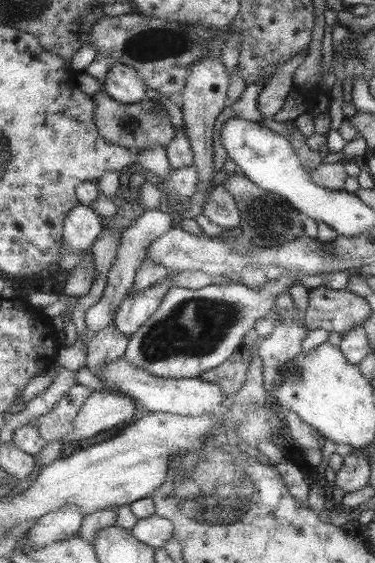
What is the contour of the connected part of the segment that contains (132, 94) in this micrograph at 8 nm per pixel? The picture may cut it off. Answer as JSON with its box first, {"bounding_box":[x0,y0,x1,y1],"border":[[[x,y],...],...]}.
{"bounding_box":[105,63,148,104],"border":[[[120,63],[109,72],[105,84],[106,92],[118,102],[134,104],[145,101],[148,97],[146,80],[132,65]]]}

